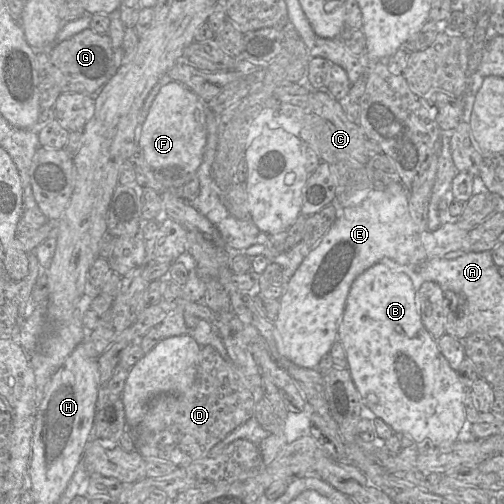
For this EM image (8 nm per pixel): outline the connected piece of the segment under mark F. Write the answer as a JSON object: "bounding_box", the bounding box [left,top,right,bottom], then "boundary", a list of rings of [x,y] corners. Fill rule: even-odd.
{"bounding_box":[138,81,207,174],"boundary":[[[176,81],[161,87],[143,123],[138,145],[154,170],[178,169],[195,174],[203,160],[207,142],[206,103]]]}

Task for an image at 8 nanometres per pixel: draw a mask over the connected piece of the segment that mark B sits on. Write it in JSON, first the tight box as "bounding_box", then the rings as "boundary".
{"bounding_box":[338,262,466,446],"boundary":[[[378,262],[353,281],[338,328],[348,370],[360,393],[362,404],[388,424],[395,434],[412,437],[415,442],[431,440],[439,446],[450,446],[458,440],[465,425],[463,405],[466,388],[442,355],[437,340],[425,329],[418,312],[417,291],[411,278]]]}

